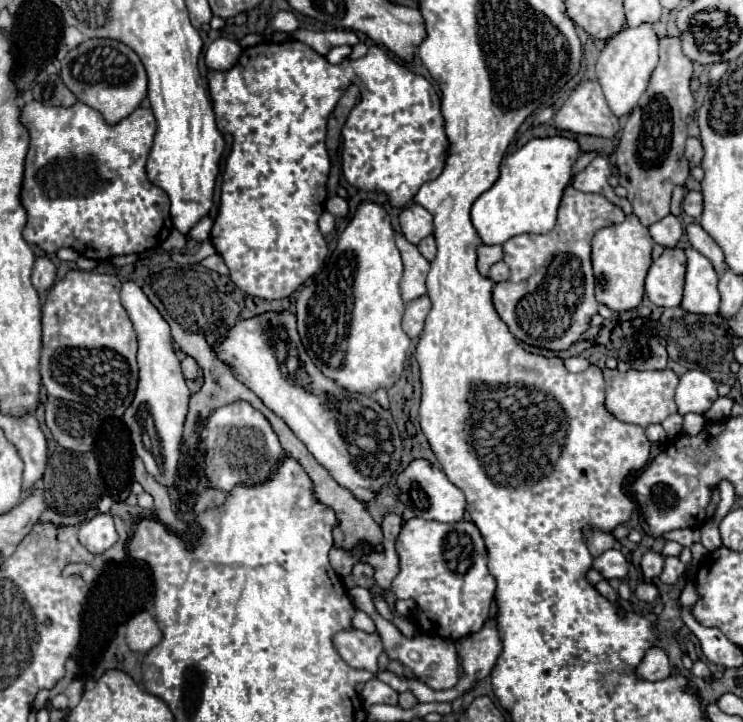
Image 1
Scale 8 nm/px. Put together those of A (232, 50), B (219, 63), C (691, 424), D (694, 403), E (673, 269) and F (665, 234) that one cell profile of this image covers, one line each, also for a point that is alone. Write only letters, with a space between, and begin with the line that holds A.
A B
C
D
E
F

